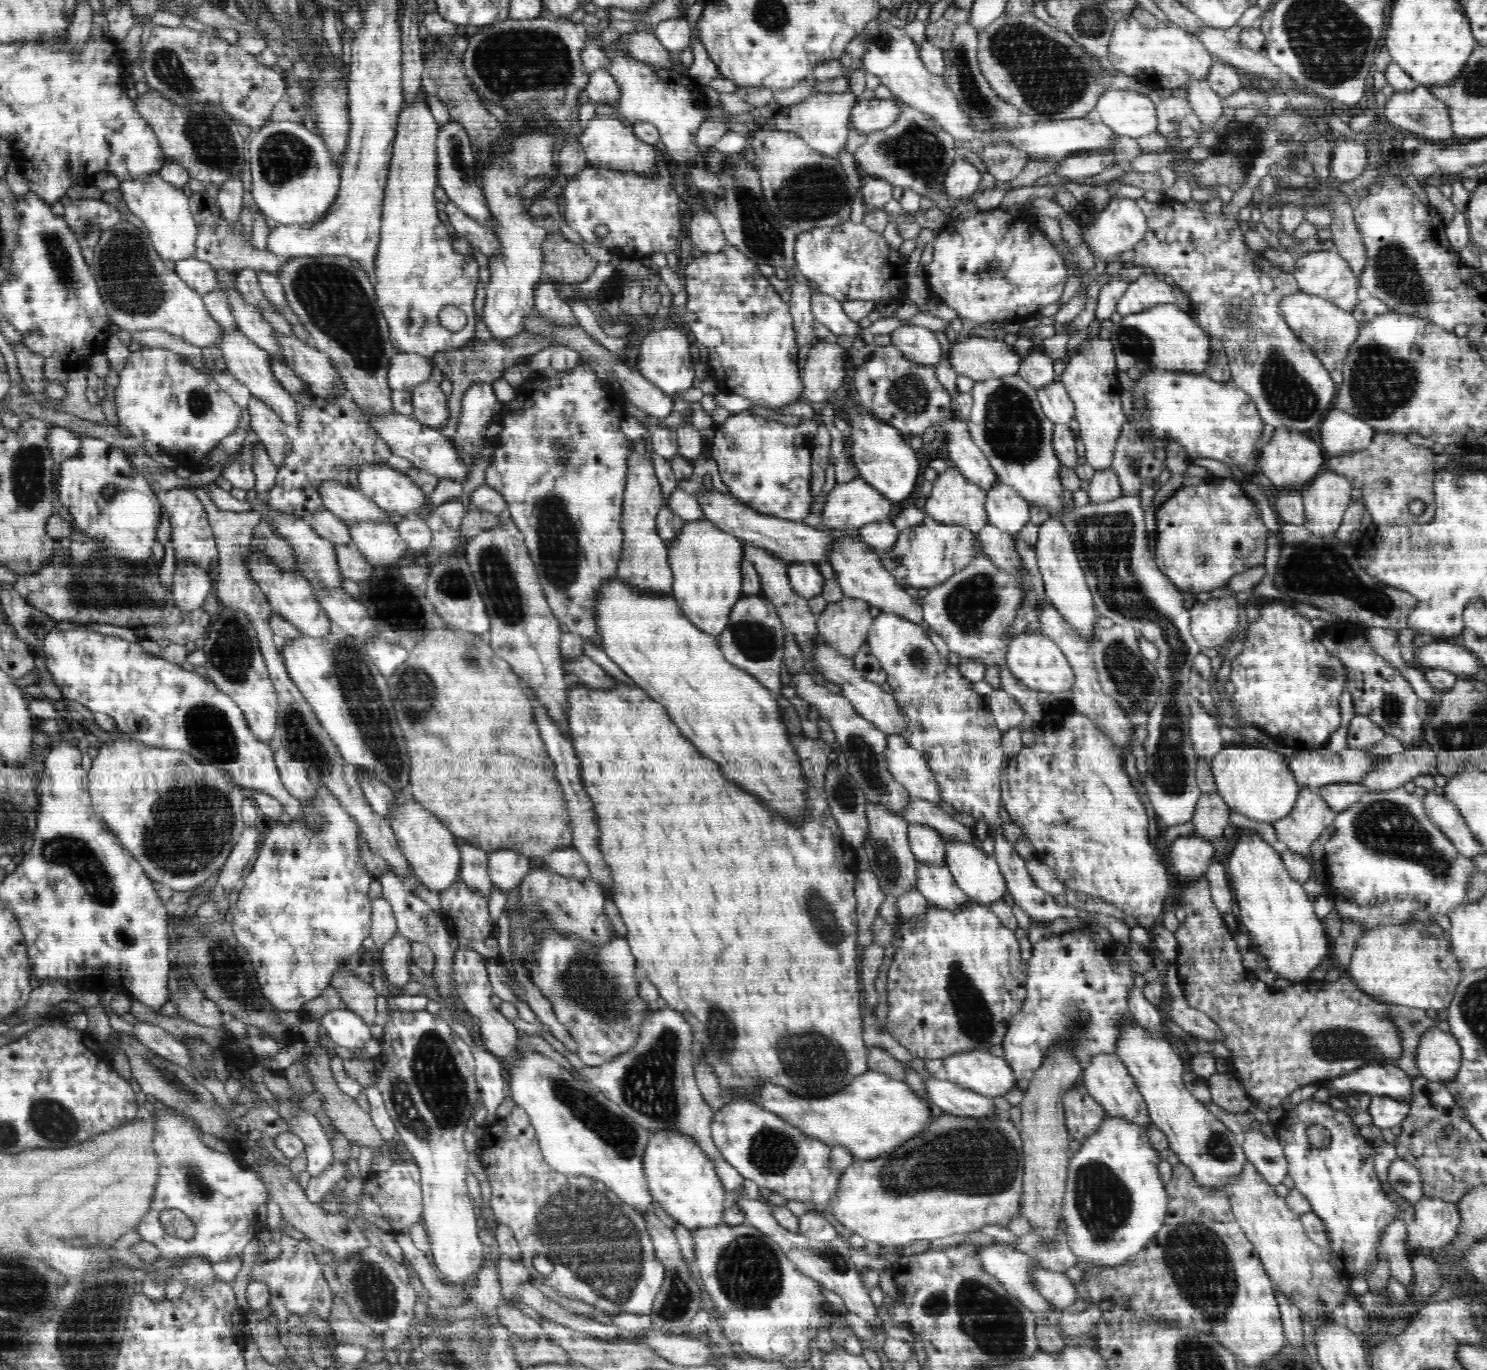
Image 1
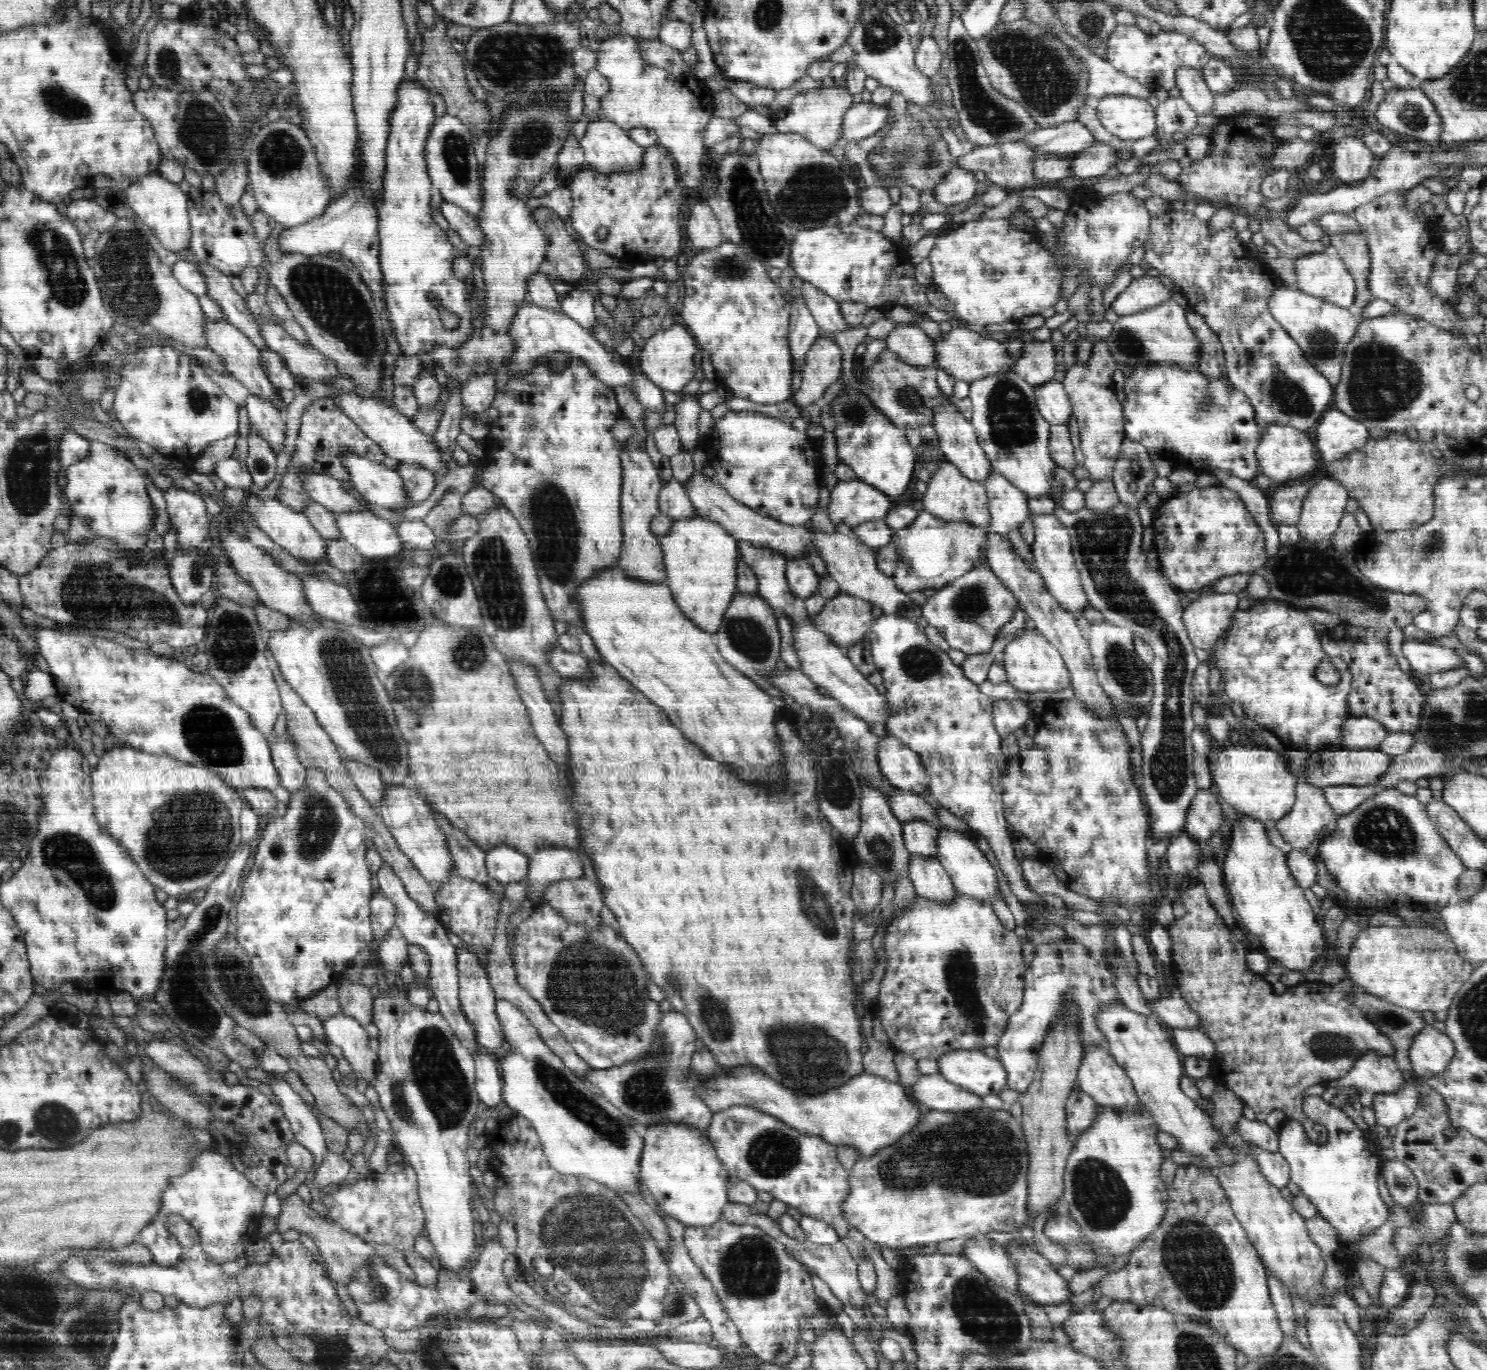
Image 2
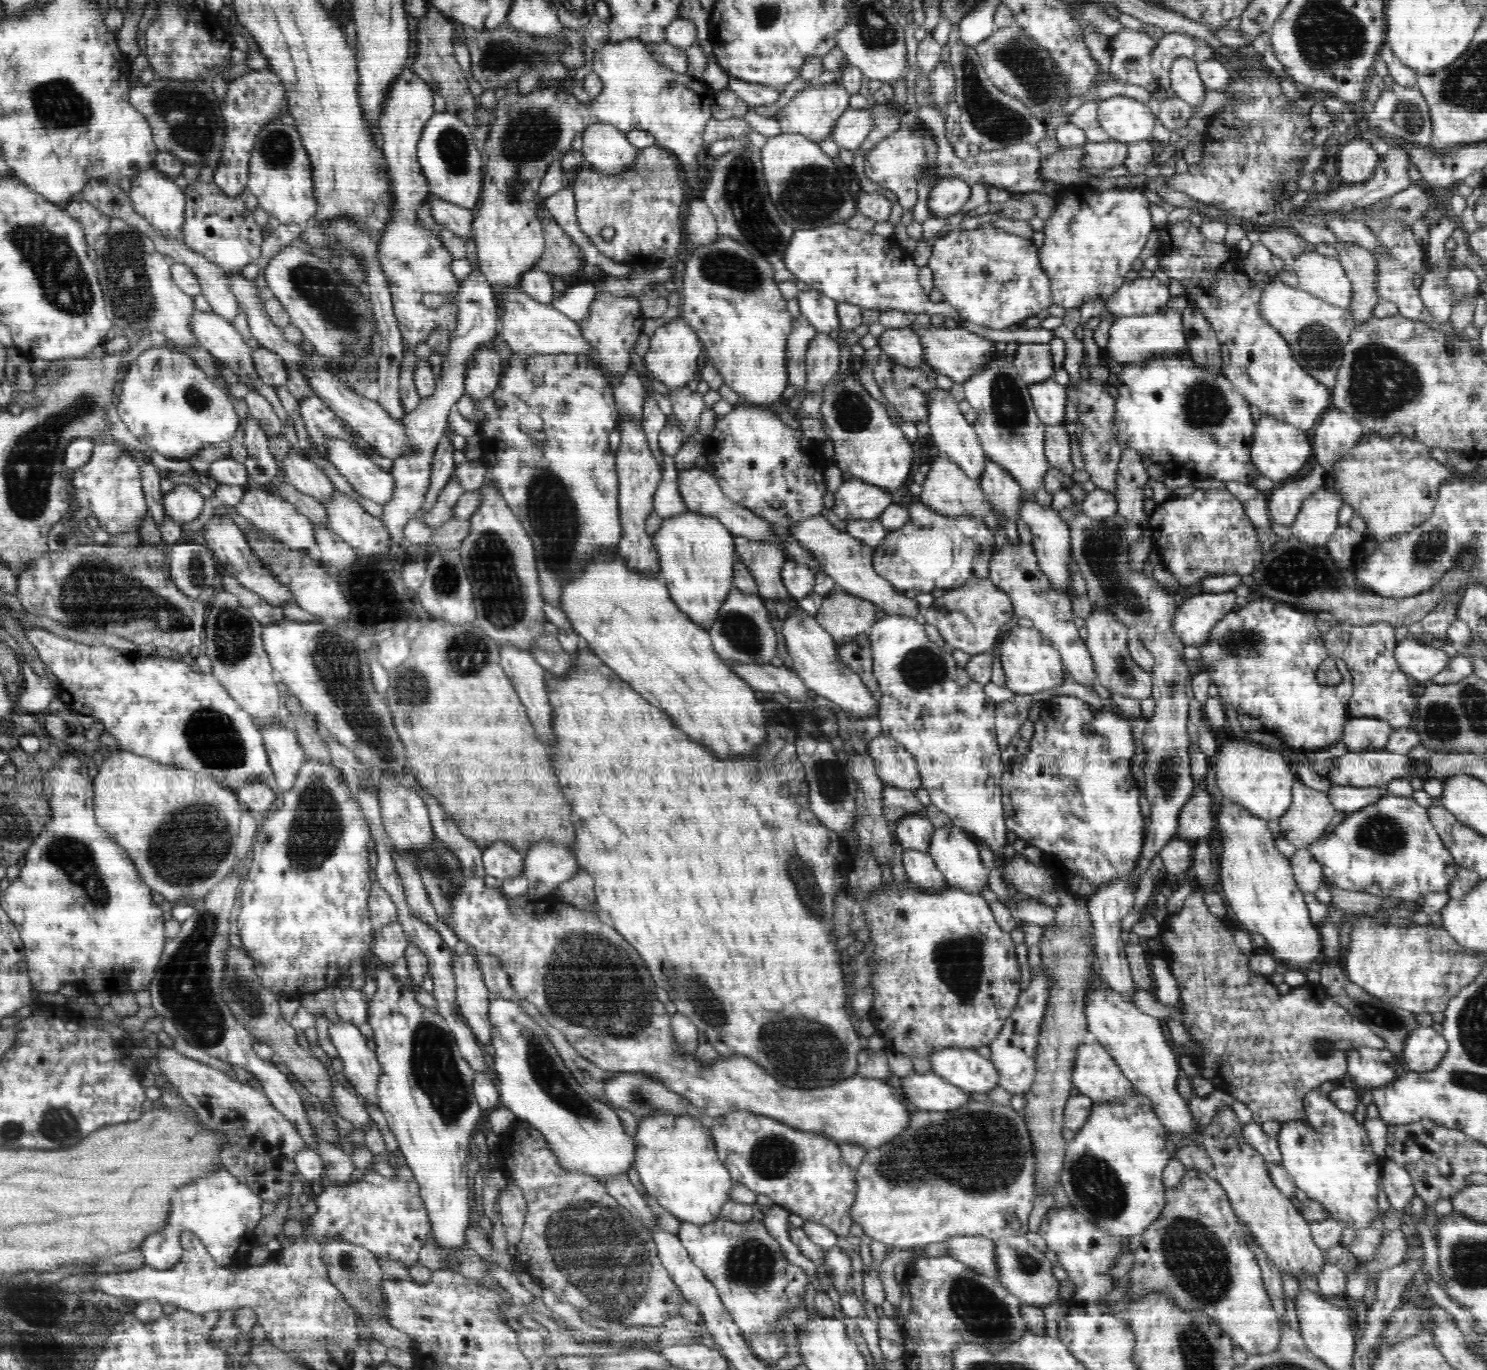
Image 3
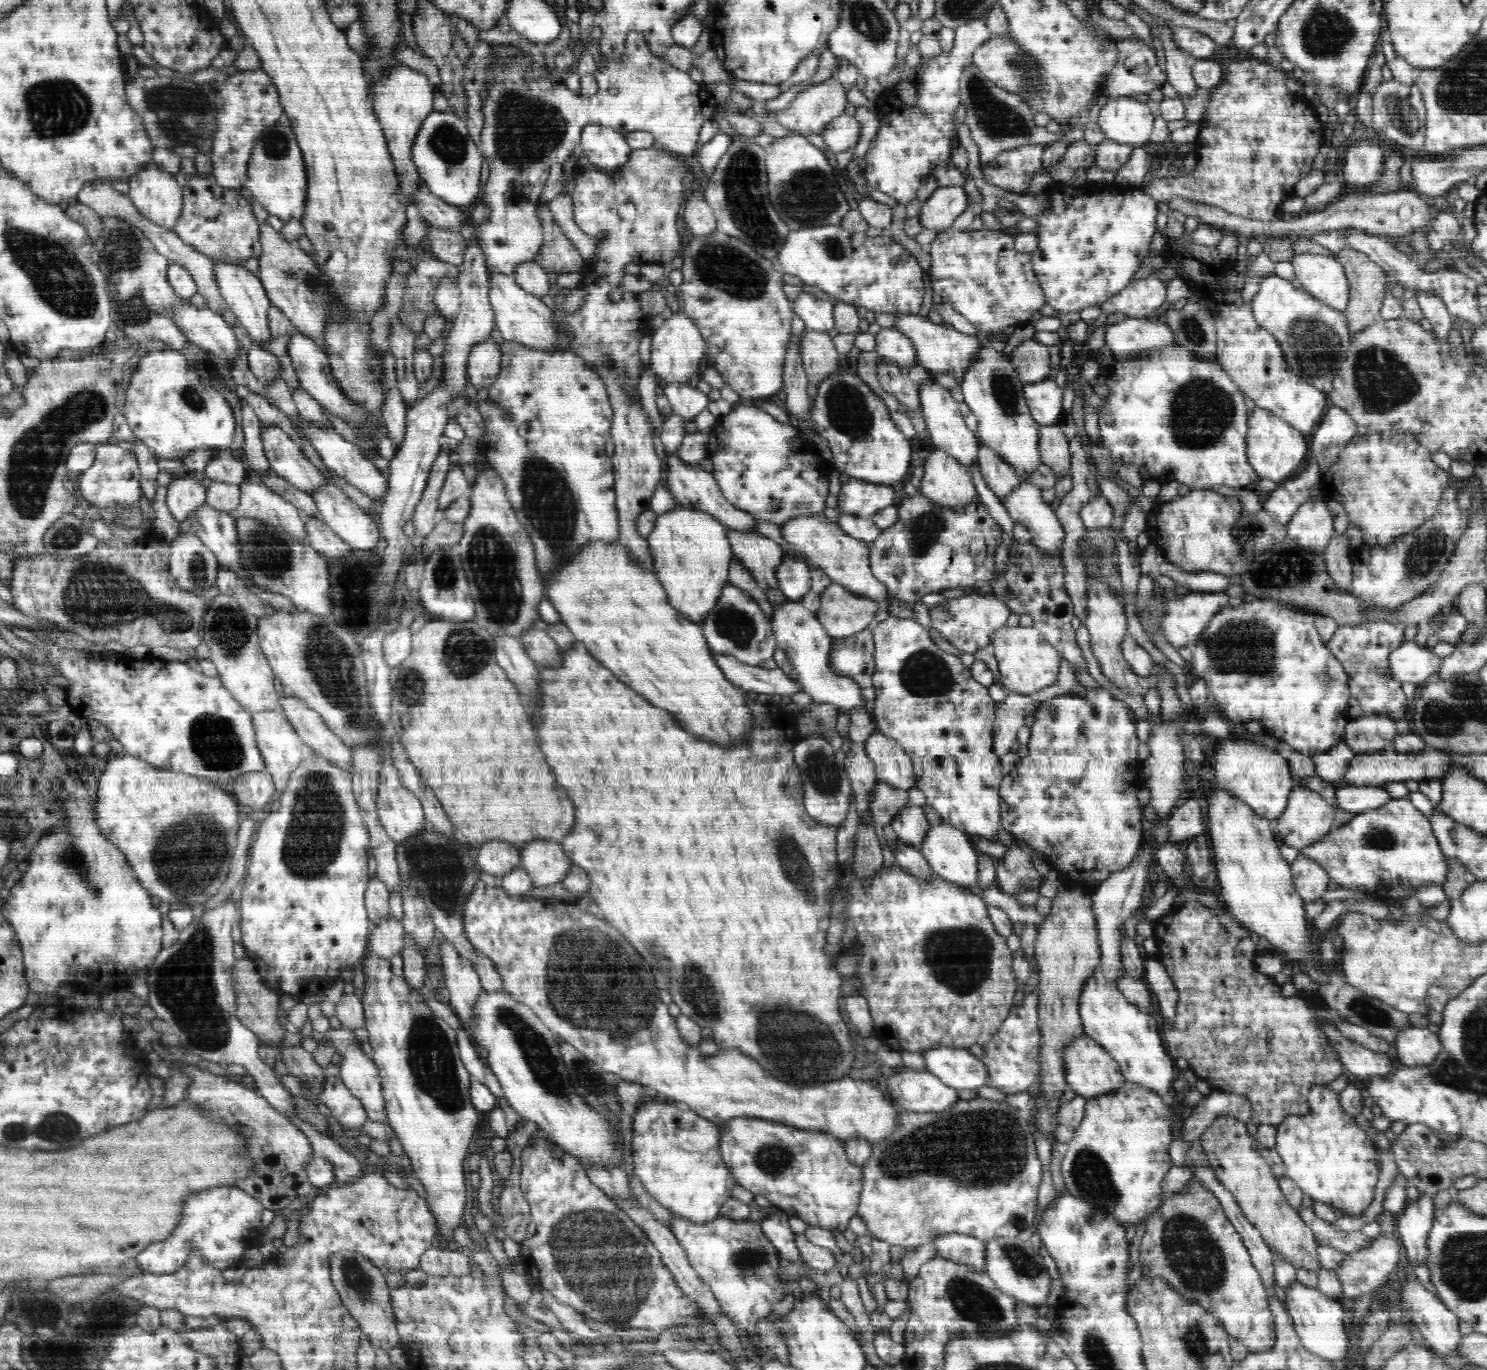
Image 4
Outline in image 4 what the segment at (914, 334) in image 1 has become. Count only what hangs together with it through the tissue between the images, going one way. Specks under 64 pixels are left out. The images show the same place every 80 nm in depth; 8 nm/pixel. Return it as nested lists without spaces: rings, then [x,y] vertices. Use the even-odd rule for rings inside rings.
[[[881,328],[875,334],[875,340],[875,352],[884,362],[904,368],[916,365],[916,349],[912,341],[896,328]]]

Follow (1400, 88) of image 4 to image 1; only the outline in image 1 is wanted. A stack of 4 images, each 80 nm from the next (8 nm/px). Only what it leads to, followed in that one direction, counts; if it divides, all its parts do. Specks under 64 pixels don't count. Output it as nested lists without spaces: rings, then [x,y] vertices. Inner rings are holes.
[[[1418,86],[1412,92],[1398,92],[1390,96],[1385,108],[1380,112],[1386,120],[1393,124],[1400,134],[1414,134],[1425,142],[1438,142],[1452,138],[1452,121],[1448,115],[1448,109],[1444,102],[1436,99],[1428,88]]]

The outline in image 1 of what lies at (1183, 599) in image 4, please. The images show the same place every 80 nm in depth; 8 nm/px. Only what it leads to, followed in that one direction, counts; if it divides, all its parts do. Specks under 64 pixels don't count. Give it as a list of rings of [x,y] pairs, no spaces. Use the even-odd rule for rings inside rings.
[[[1234,593],[1223,596],[1213,597],[1213,599],[1204,602],[1198,601],[1190,608],[1190,628],[1194,640],[1201,646],[1206,648],[1222,649],[1227,646],[1228,640],[1237,634],[1238,628],[1238,606],[1242,601],[1242,597]]]

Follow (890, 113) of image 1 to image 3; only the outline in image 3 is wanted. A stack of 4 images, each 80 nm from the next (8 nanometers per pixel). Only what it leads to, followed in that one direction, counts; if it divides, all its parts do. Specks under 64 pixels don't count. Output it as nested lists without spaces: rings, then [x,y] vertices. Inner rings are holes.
[[[869,107],[862,110],[848,108],[839,117],[836,120],[836,128],[832,130],[832,140],[840,149],[858,149],[876,125]]]

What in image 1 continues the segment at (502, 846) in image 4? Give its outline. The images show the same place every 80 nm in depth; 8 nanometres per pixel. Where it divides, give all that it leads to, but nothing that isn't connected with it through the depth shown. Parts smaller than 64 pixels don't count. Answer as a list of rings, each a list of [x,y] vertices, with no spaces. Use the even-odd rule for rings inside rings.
[[[496,849],[489,853],[488,872],[493,884],[504,893],[520,886],[522,879],[530,872],[534,860],[512,849]]]

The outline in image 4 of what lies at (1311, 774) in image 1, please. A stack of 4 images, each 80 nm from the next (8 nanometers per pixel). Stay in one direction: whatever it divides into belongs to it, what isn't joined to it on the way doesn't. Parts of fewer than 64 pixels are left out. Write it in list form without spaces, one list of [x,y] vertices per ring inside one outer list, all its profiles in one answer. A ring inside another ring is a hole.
[[[1425,749],[1415,753],[1398,753],[1395,751],[1374,751],[1368,753],[1356,753],[1348,762],[1348,768],[1342,776],[1347,784],[1356,786],[1385,786],[1390,782],[1407,780],[1441,779],[1450,768],[1450,760],[1456,754],[1446,753],[1438,749]]]

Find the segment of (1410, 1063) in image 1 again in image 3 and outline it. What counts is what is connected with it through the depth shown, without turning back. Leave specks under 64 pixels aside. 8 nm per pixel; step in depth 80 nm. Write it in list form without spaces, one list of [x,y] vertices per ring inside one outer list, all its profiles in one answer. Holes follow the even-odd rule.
[[[1332,966],[1332,968],[1320,969],[1321,989],[1325,989],[1328,996],[1331,996],[1342,1008],[1345,1008],[1352,1017],[1364,1022],[1368,1025],[1368,1029],[1372,1030],[1373,1034],[1382,1038],[1386,1043],[1390,1052],[1397,1059],[1402,1058],[1402,1050],[1404,1050],[1404,1042],[1406,1038],[1420,1028],[1416,1021],[1416,1014],[1403,1008],[1398,1008],[1390,1002],[1384,1002],[1382,998],[1376,998],[1372,994],[1368,994],[1364,988],[1350,982],[1345,970],[1340,966]]]

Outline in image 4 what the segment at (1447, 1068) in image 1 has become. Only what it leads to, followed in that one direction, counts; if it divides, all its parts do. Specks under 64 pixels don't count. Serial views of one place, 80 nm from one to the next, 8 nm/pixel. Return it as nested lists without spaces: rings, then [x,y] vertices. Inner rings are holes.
[[[1411,1026],[1398,1032],[1394,1047],[1396,1047],[1396,1058],[1403,1065],[1418,1068],[1434,1062],[1434,1058],[1442,1050],[1442,1043],[1428,1028]]]

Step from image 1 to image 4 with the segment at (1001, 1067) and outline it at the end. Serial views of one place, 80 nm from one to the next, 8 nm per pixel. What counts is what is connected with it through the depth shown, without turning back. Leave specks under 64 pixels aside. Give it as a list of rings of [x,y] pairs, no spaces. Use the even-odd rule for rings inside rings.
[[[934,1046],[921,1053],[926,1071],[954,1089],[978,1090],[988,1086],[988,1071],[968,1049]]]

